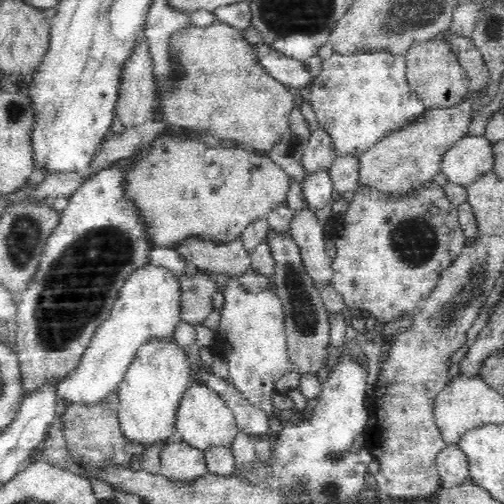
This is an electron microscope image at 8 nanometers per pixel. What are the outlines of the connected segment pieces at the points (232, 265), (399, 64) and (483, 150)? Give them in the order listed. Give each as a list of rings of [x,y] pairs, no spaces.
[[[241,234],[224,243],[192,237],[183,240],[175,249],[200,273],[218,278],[238,278],[251,266],[251,254],[244,247]]]
[[[362,47],[353,53],[333,51],[329,58],[322,60],[320,72],[316,76],[309,101],[318,117],[318,124],[330,131],[336,154],[354,153],[359,157],[372,144],[388,134],[392,129],[423,111],[425,107],[417,93],[407,84],[405,55],[391,53],[388,49],[371,49]]]
[[[466,135],[444,153],[441,172],[453,183],[467,187],[494,164],[493,142],[485,135]]]

